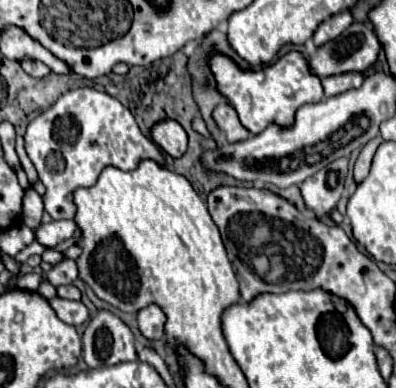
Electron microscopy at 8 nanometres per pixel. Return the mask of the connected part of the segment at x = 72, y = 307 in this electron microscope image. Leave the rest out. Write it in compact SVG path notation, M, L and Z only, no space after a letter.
M50 299L50 305L54 307L56 315L64 321L64 323L70 323L70 325L82 325L88 321L88 309L84 303L80 301L70 301L70 299Z

